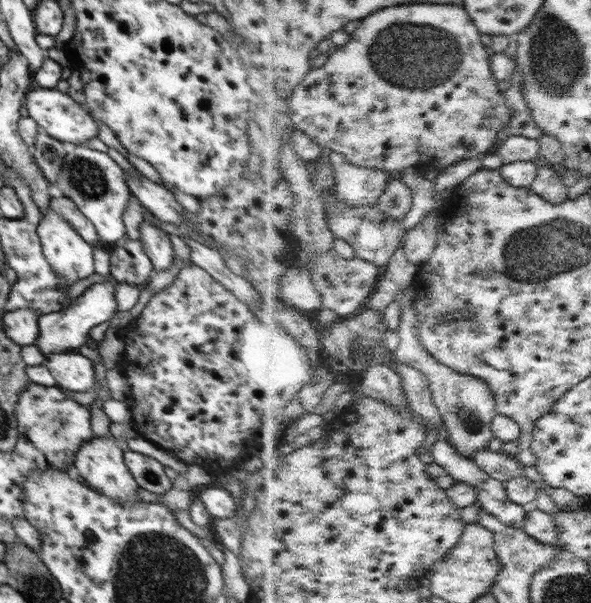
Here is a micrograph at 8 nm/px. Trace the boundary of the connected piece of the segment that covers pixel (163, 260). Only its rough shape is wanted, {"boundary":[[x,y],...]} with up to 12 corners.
{"boundary":[[145,220],[139,240],[154,272],[174,263],[168,233]]}

